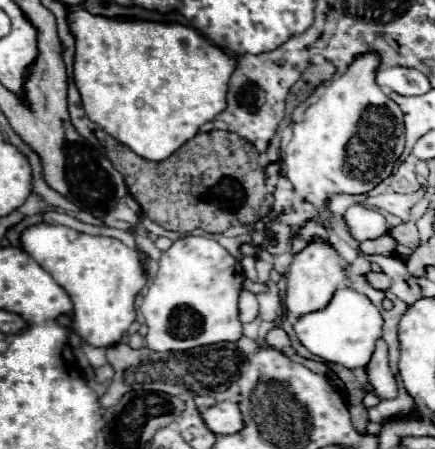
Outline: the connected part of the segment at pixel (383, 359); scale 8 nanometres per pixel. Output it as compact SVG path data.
M379 339L375 353L371 357L371 361L365 367L367 379L373 385L373 391L381 397L381 399L395 399L397 397L396 379L393 377L391 369L389 369L389 359L387 359L387 345L383 339Z

